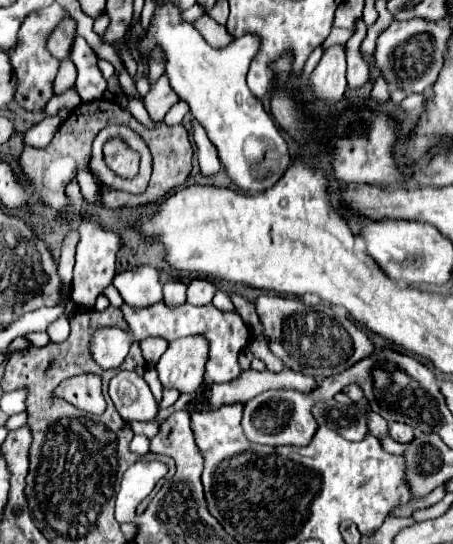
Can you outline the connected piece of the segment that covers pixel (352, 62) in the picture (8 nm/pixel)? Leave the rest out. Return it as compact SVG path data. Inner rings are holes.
M363 20L357 22L357 32L347 40L345 44L345 56L347 56L347 92L357 90L363 86L363 82L367 82L369 78L369 66L363 60L363 56L359 54L359 46L363 40Z

